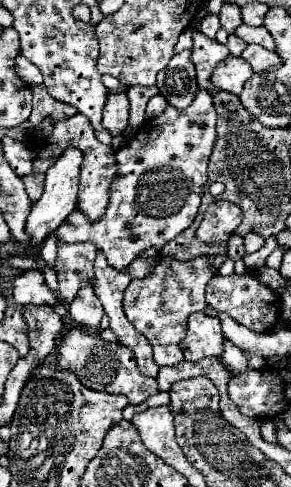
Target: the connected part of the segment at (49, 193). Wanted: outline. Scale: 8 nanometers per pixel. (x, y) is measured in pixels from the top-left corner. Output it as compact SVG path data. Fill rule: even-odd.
M67 148L67 152L63 152L63 156L59 156L59 160L55 160L55 164L47 170L43 196L33 204L33 210L31 210L31 214L27 218L27 226L25 226L25 230L31 236L35 246L39 246L51 232L55 232L59 228L59 224L67 218L67 214L71 214L75 210L81 162L83 162L83 152L79 152L77 148Z

